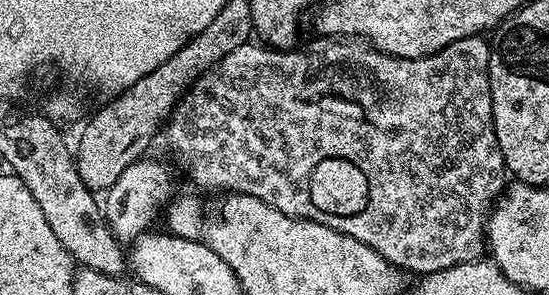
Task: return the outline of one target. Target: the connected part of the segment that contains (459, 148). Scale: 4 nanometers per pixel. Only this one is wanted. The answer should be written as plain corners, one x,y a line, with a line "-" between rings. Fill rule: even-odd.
481,34
472,37
464,37
460,41
452,41
452,45
448,45
444,49
440,49
436,53
432,53
428,57
420,57
419,59
401,59
395,55
389,55
383,51
377,51
369,43
357,37
322,37
311,47
306,47
303,51
299,49
275,49
263,45
258,41
249,41
240,45
238,49
233,49
232,53
228,53
223,60
220,60
214,67
208,69
192,86
182,99
175,105
174,111
171,112
170,118
164,127
164,135
170,138
170,143
174,146
174,151
190,166
190,175
202,187
207,187
210,191
222,191
221,193
233,193
236,195
251,195
252,197
260,197
260,201
264,201
268,205
272,205
272,209
280,209
280,213
288,213
297,219
311,219
320,225
328,225
332,229
336,229
340,233
344,233
348,237
356,237
356,241
364,241
364,245
368,245
372,249
376,249
376,253
380,253
380,257
384,257
392,265
402,268
403,272
418,271
419,276
431,275
433,271
443,271
449,267
455,267
461,263
473,263
483,258
484,252
487,250
486,242
486,220
488,218
488,208
492,201
497,200
498,196
503,194
504,188
508,183
508,172
506,162
500,153
500,145
496,141
496,129
492,121
492,89
490,88
490,43
487,42
-
350,167
358,170
358,183
350,183

